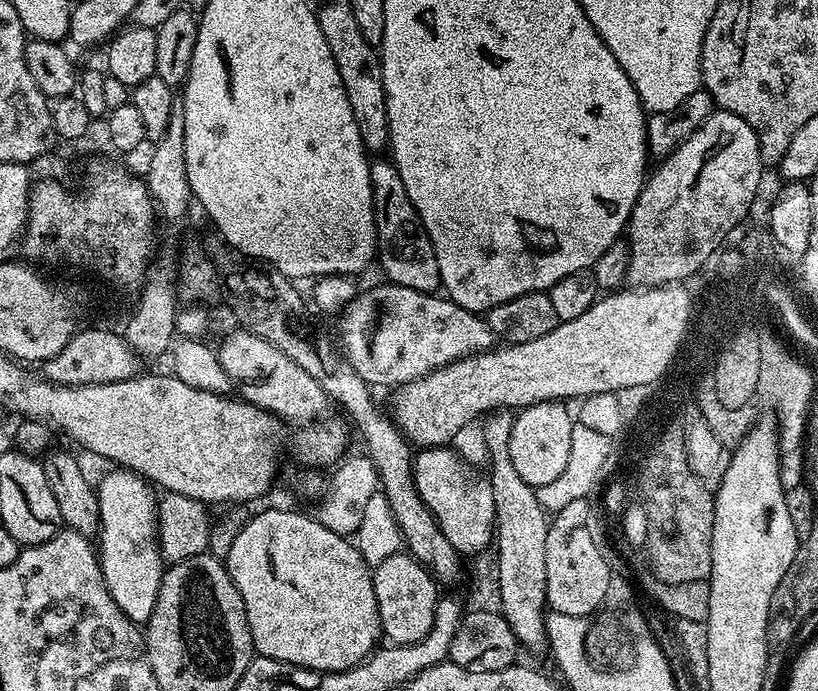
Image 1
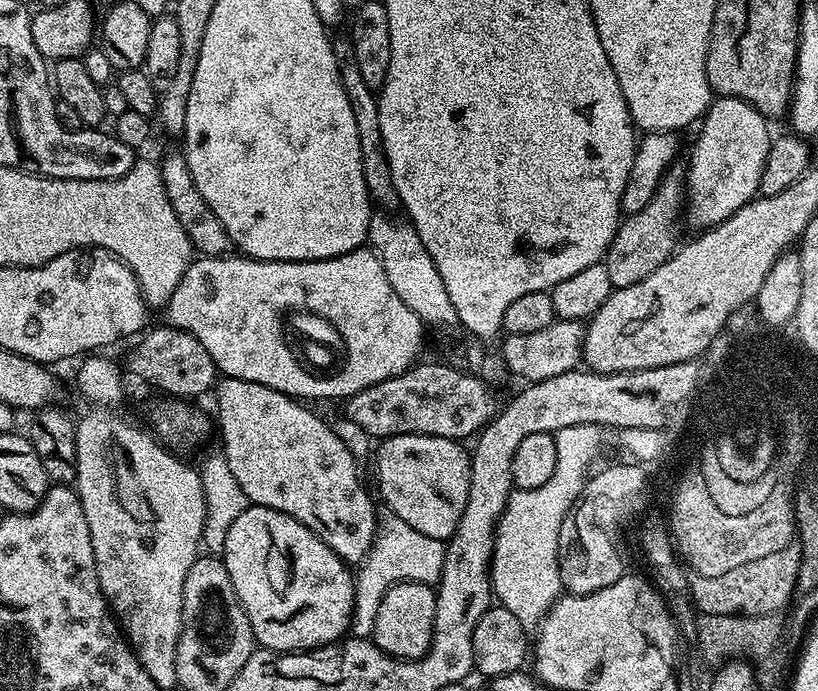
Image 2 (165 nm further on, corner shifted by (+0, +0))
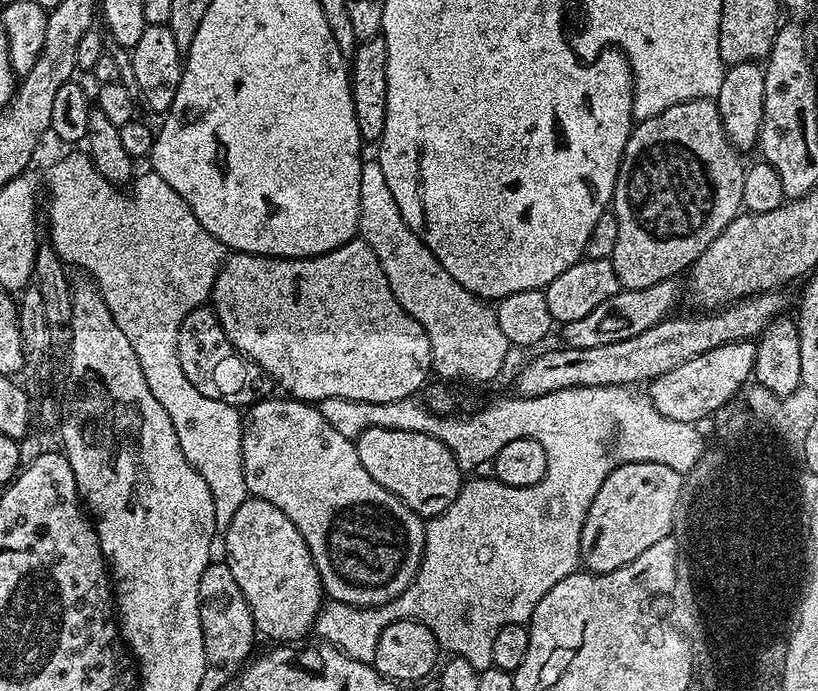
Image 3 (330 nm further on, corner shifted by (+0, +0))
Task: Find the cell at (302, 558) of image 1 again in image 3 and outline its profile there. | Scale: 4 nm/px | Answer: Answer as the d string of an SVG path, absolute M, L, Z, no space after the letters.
M250 498L238 506L238 514L230 518L230 526L222 534L226 562L234 574L234 582L242 590L246 602L250 606L250 614L256 623L256 631L261 637L269 636L272 642L296 642L299 636L313 631L316 615L320 612L326 597L324 587L320 585L320 575L312 561L310 550L298 534L294 522L278 510L278 506L270 506L270 502Z

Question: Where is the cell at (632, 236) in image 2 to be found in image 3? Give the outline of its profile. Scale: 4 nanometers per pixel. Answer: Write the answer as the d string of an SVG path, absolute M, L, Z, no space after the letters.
M715 100L678 102L678 106L670 106L670 110L662 110L662 114L654 114L654 118L646 118L633 127L620 159L620 169L610 205L618 222L618 243L614 245L611 261L614 266L614 274L618 274L621 289L646 290L646 286L654 286L663 280L679 277L679 272L687 273L691 269L692 263L706 250L706 246L710 246L710 242L714 242L714 238L718 238L718 234L722 234L722 230L726 230L726 226L730 226L730 222L734 222L734 218L741 215L742 182L746 168L743 163L740 165L740 159L742 159L741 153L732 147L726 130L722 126L722 118L716 109Z

